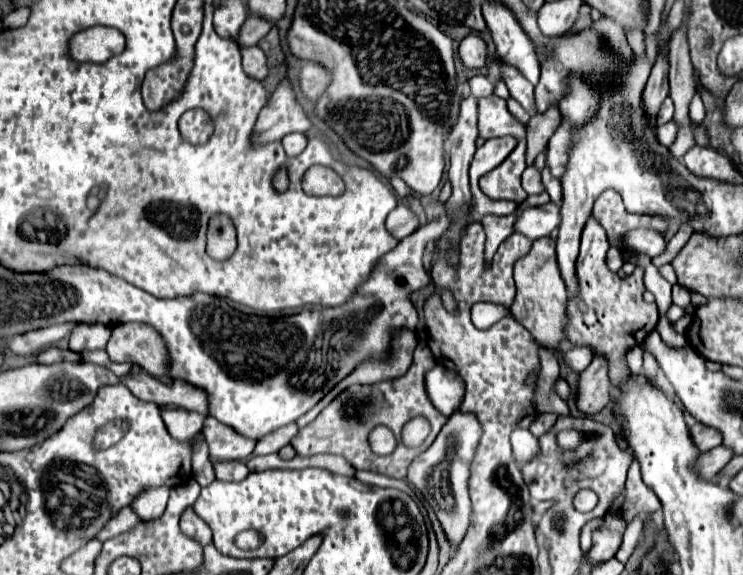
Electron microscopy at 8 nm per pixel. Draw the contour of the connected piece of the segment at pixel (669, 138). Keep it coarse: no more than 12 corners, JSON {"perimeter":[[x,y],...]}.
{"perimeter":[[675,120],[657,126],[657,138],[667,146],[675,142],[679,124]]}

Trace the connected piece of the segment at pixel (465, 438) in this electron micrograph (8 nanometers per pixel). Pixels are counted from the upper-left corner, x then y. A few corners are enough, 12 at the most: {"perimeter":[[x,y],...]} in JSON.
{"perimeter":[[455,410],[407,480],[455,546],[469,526],[467,486],[483,428]]}

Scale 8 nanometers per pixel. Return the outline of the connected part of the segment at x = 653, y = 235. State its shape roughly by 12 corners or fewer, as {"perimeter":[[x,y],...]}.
{"perimeter":[[633,230],[627,246],[649,258],[667,250],[665,238],[655,230]]}

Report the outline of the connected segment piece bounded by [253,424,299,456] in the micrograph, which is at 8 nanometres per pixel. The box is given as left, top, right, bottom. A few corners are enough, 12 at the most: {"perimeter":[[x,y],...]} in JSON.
{"perimeter":[[287,424],[265,438],[253,450],[255,456],[279,452],[299,432]]}

